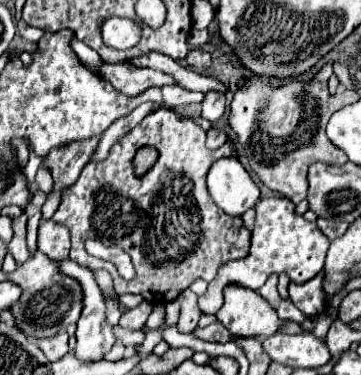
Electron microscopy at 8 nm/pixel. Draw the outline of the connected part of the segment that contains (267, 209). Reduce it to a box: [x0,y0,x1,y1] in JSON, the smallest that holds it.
[199,198,329,314]

